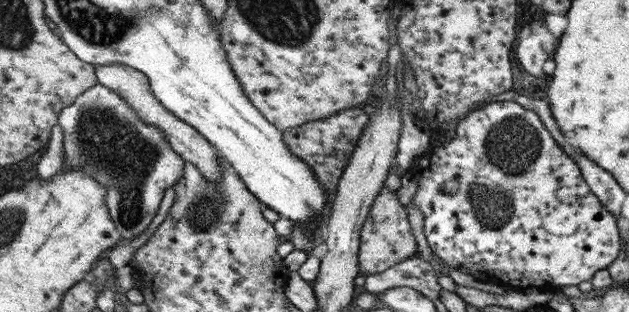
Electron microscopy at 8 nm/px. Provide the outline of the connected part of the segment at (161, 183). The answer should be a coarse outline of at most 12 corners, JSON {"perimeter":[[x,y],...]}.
{"perimeter":[[101,84],[62,109],[63,166],[90,174],[122,241],[185,159]]}

